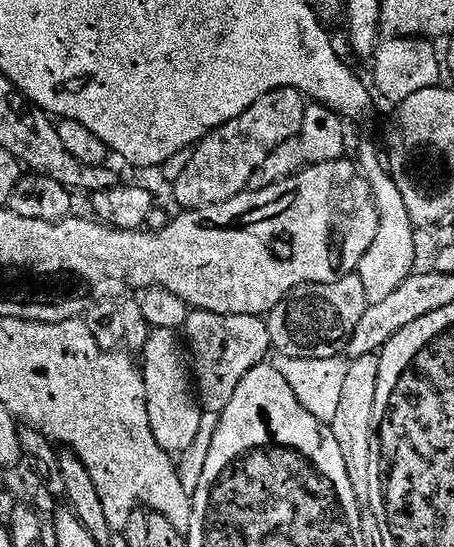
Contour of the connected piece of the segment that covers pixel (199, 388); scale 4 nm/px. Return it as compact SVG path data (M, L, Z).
M197 309L189 313L184 339L192 360L196 395L203 412L210 414L211 411L214 417L218 417L224 409L228 409L228 401L232 401L242 378L263 362L266 354L271 354L270 328L267 320L257 315L221 315Z

